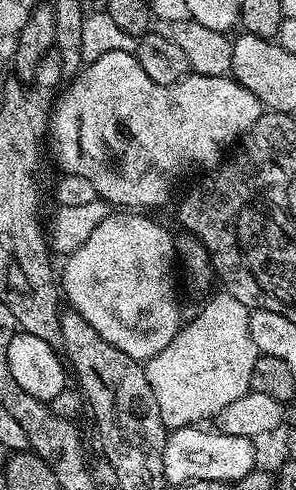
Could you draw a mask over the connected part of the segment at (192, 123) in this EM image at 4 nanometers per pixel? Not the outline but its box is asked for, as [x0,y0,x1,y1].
[50,52,264,212]

